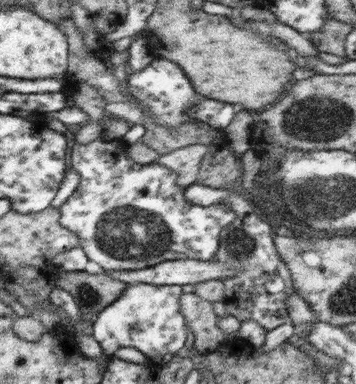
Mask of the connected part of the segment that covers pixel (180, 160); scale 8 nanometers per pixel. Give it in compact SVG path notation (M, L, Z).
M187 146L159 156L156 163L175 171L177 175L176 185L186 188L188 185L196 183L199 164L207 152L207 146Z

